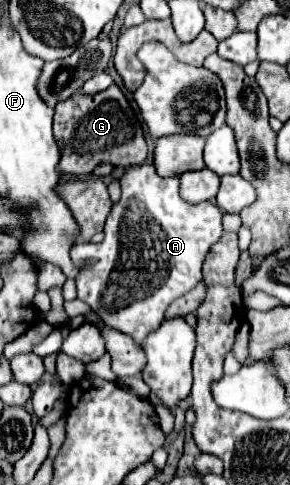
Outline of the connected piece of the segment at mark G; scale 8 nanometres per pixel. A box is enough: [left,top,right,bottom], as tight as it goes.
[53,84,147,174]

